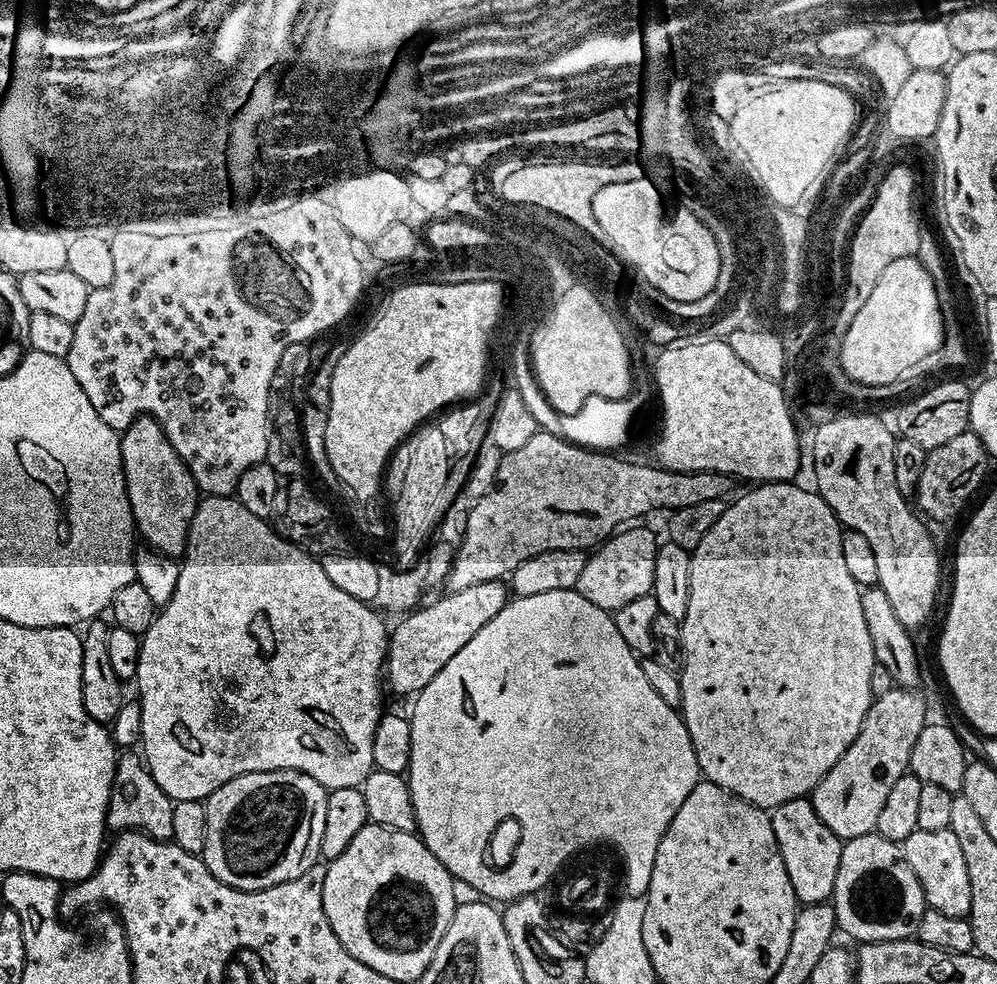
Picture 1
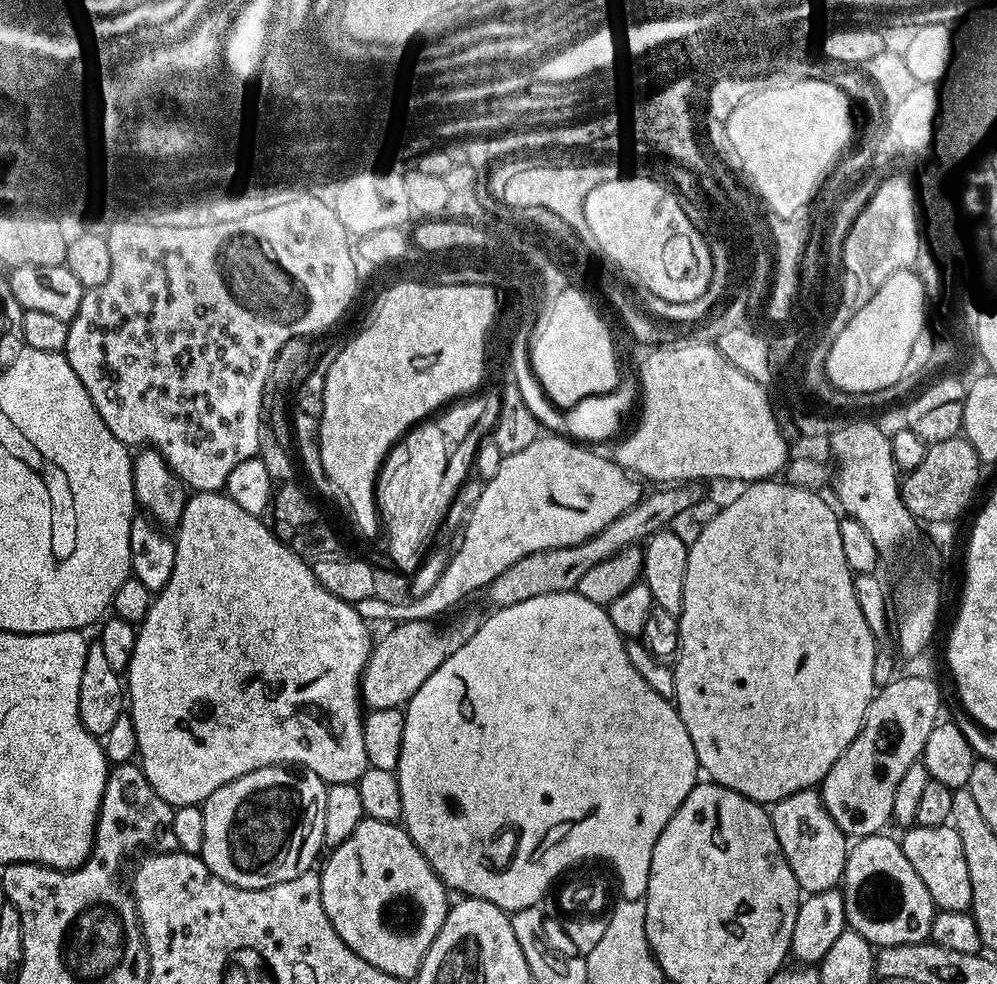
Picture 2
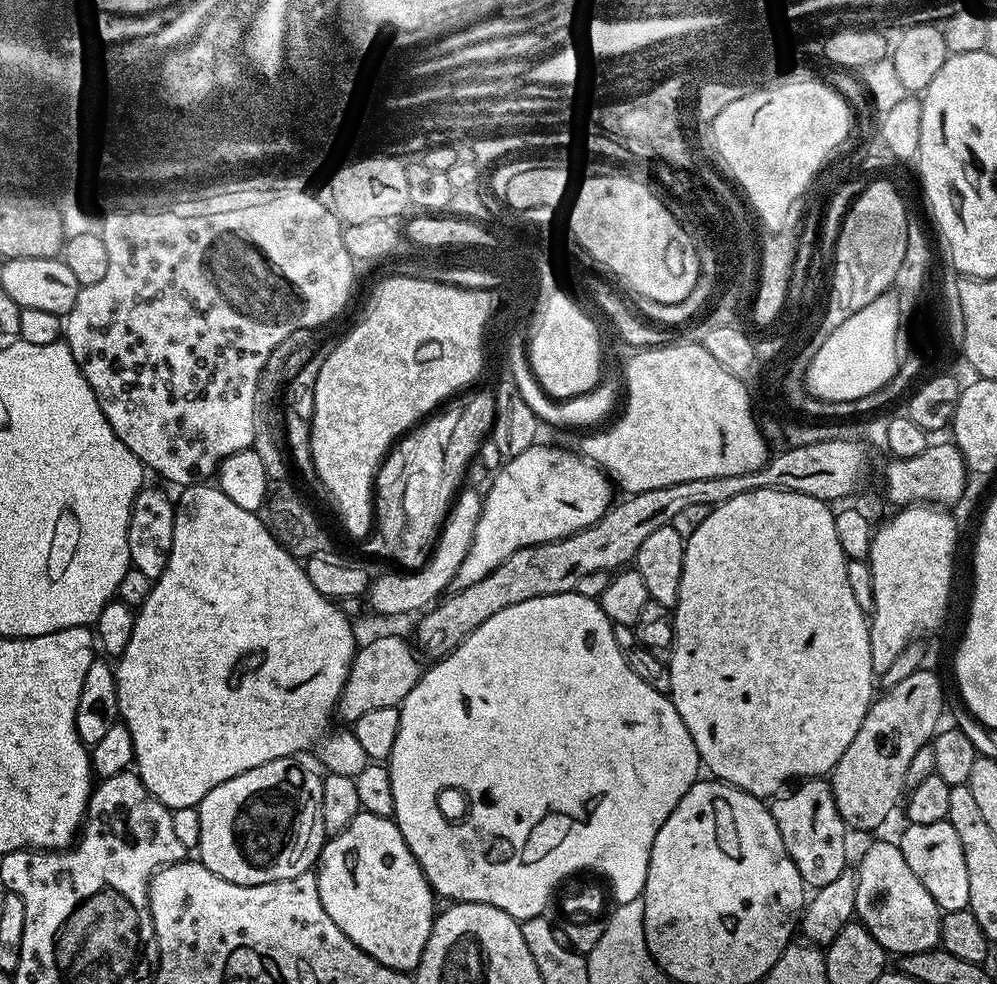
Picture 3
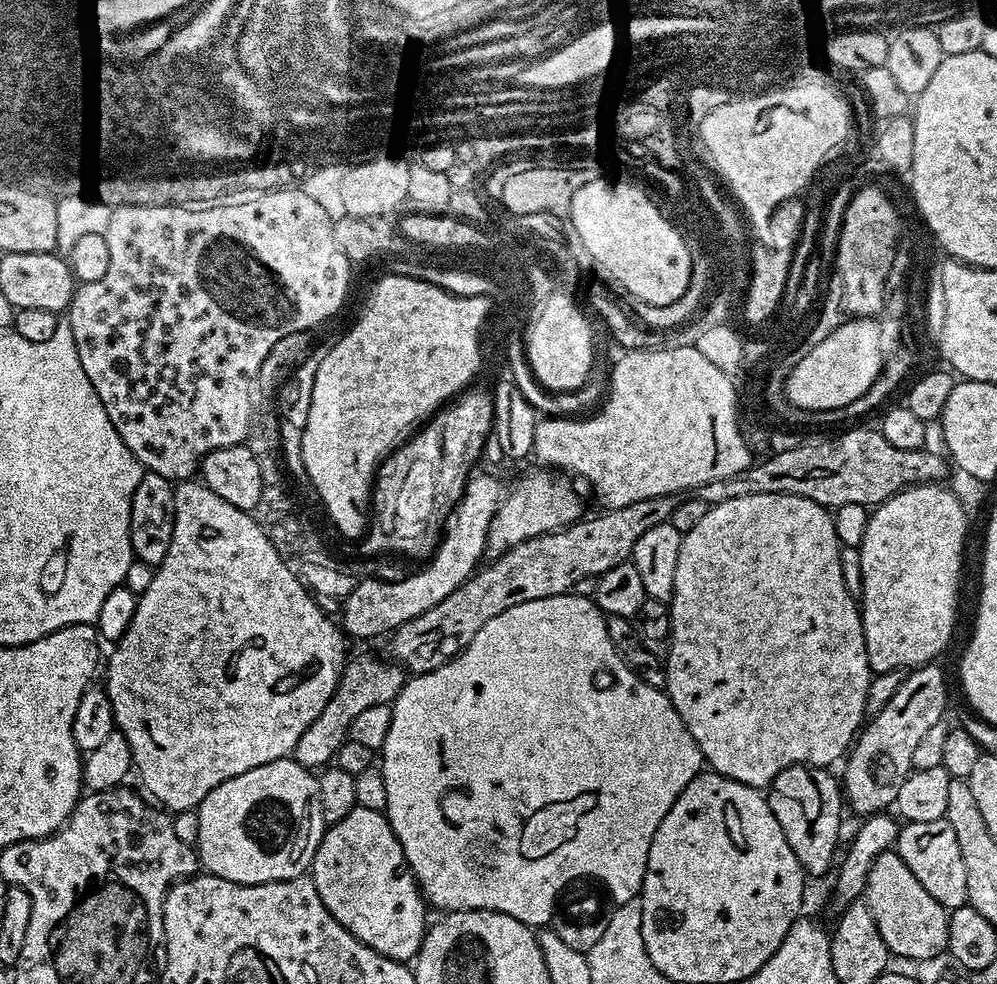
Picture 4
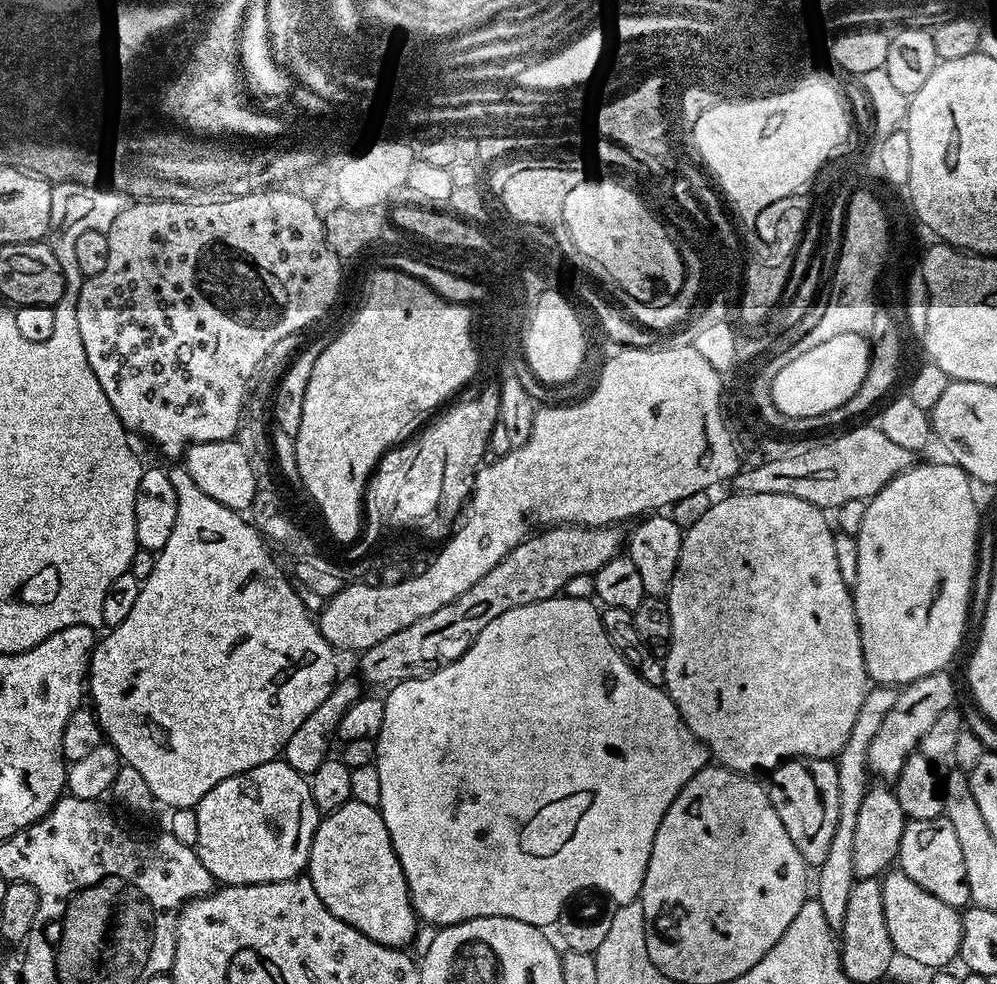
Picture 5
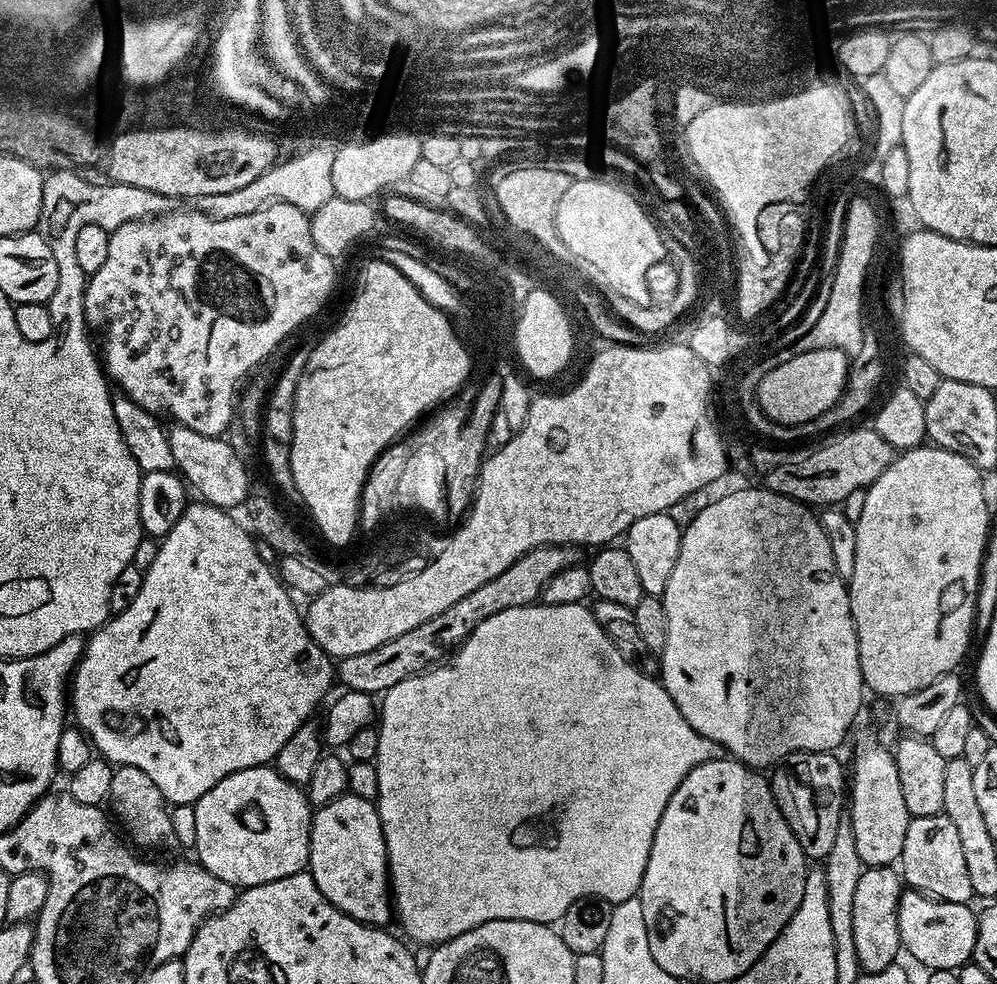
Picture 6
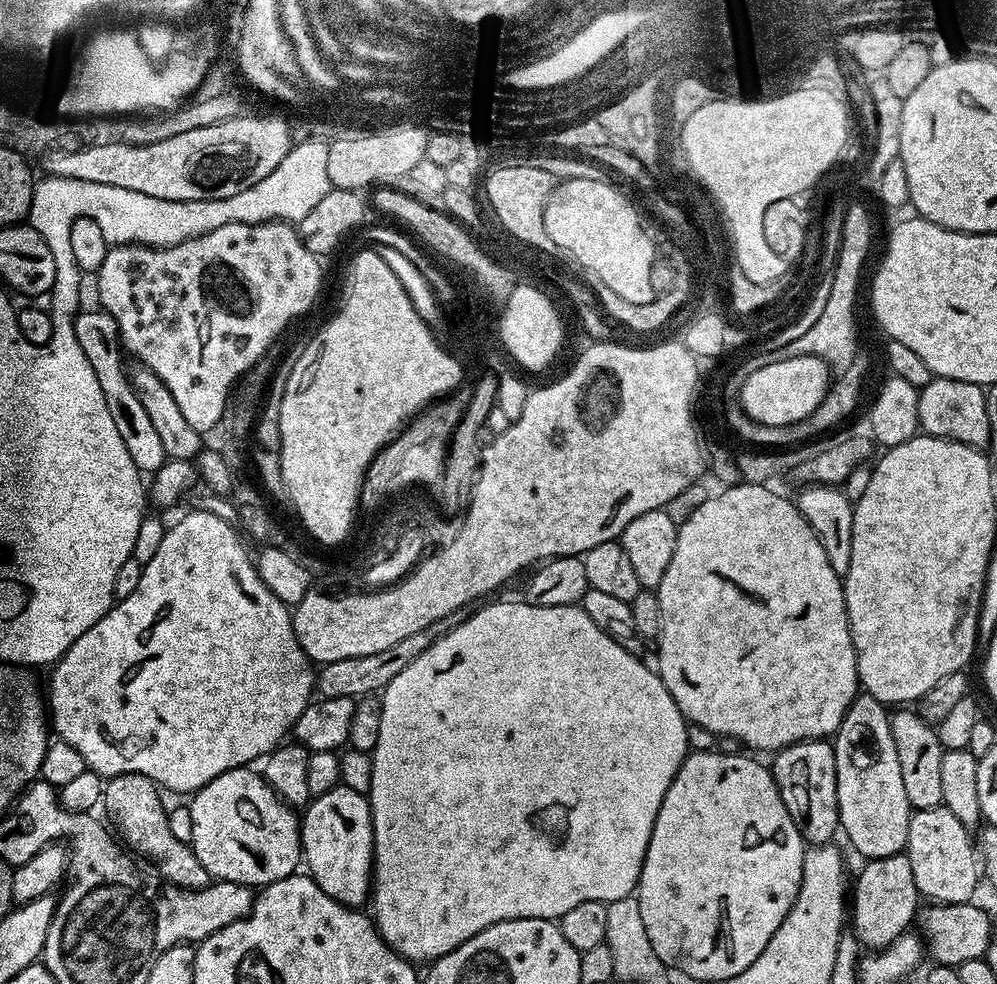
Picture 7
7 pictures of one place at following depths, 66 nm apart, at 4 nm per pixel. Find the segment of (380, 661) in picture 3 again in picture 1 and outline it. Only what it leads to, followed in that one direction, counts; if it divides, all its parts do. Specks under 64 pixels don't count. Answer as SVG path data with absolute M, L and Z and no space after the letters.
M504 580L478 582L478 586L466 586L466 590L445 591L433 604L425 603L415 611L397 619L396 629L391 629L388 638L388 658L386 661L386 684L400 696L415 697L430 682L434 674L506 607L510 599L510 588Z

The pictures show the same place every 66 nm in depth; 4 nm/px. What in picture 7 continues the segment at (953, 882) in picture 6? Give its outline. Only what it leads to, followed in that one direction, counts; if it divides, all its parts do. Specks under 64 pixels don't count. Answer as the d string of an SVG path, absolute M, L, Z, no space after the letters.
M944 807L931 808L921 812L913 811L908 831L906 855L910 870L914 870L914 882L921 897L937 905L966 904L976 892L976 879L981 879L978 867L978 852L970 830L950 810Z

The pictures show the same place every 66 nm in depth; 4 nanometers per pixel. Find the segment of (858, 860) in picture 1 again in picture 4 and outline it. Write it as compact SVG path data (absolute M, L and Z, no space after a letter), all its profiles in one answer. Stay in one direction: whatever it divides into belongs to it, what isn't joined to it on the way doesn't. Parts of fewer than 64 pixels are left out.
M894 850L883 852L875 859L862 898L873 914L875 925L891 955L910 960L928 960L947 951L949 911L923 889L921 882Z

